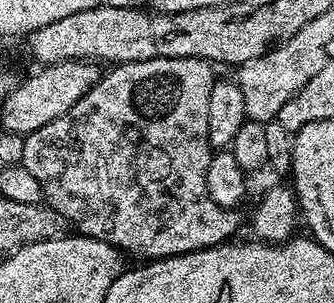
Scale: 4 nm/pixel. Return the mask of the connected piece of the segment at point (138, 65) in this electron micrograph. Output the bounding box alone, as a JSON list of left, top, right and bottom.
[23,56,242,262]

